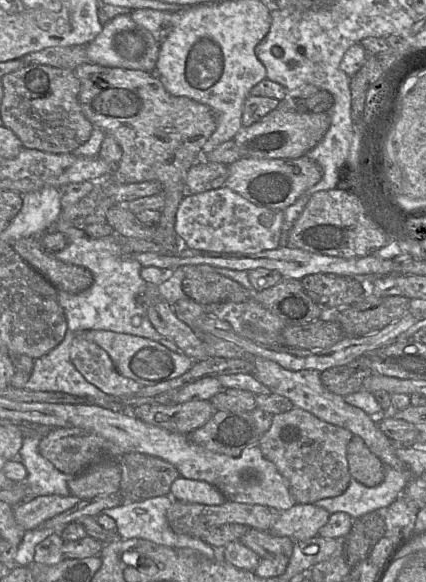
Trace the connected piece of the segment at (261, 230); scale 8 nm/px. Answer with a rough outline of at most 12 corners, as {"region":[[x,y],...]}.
{"region":[[222,186],[186,193],[175,231],[189,249],[280,246],[284,211]]}

